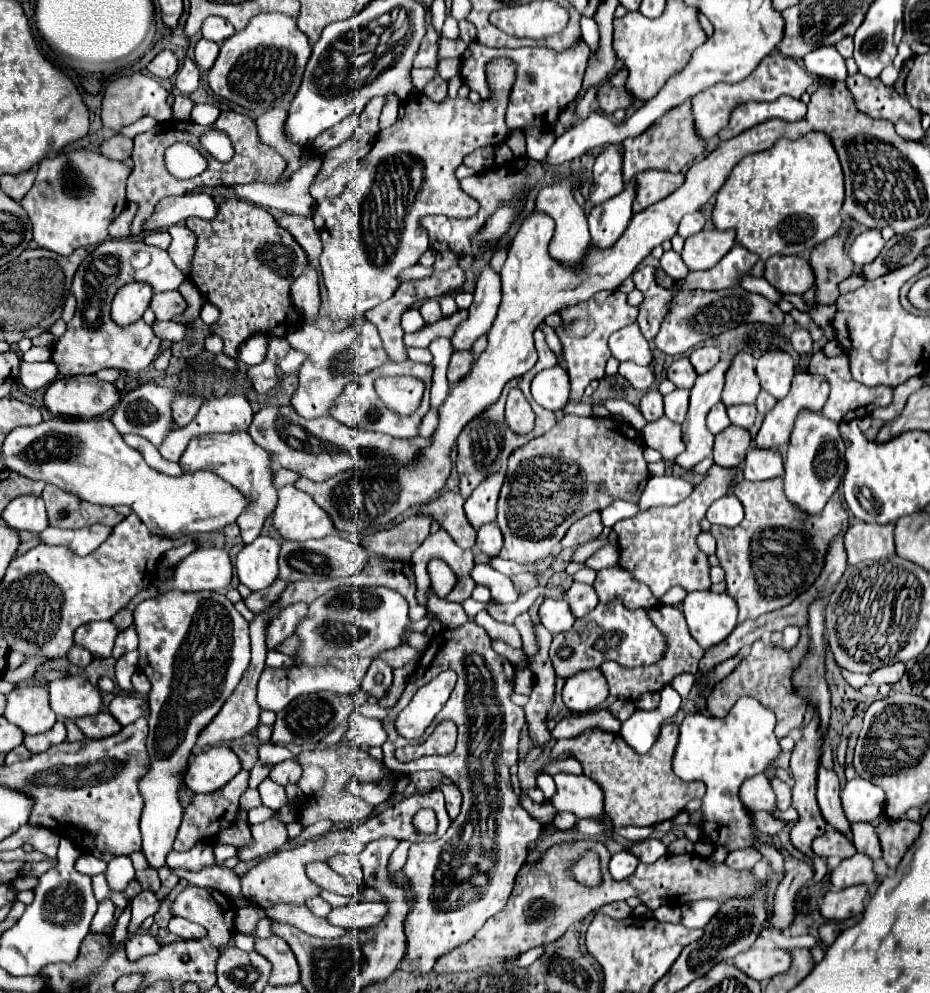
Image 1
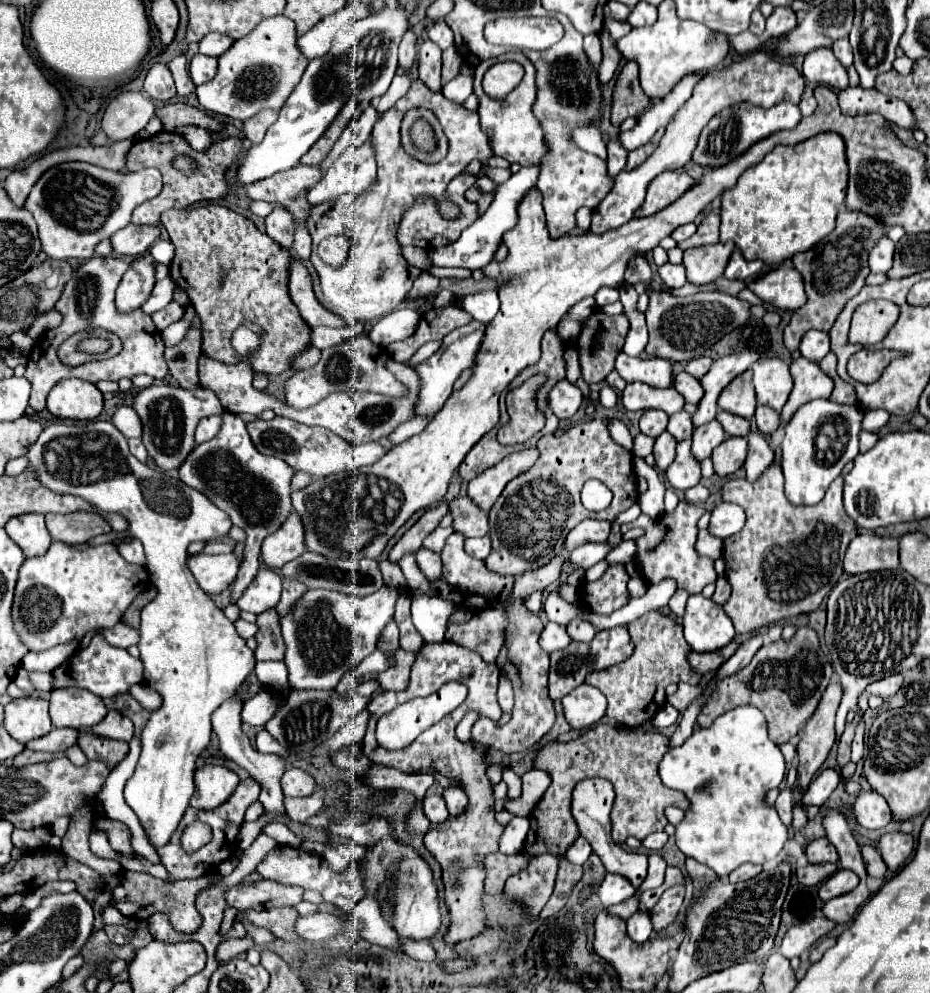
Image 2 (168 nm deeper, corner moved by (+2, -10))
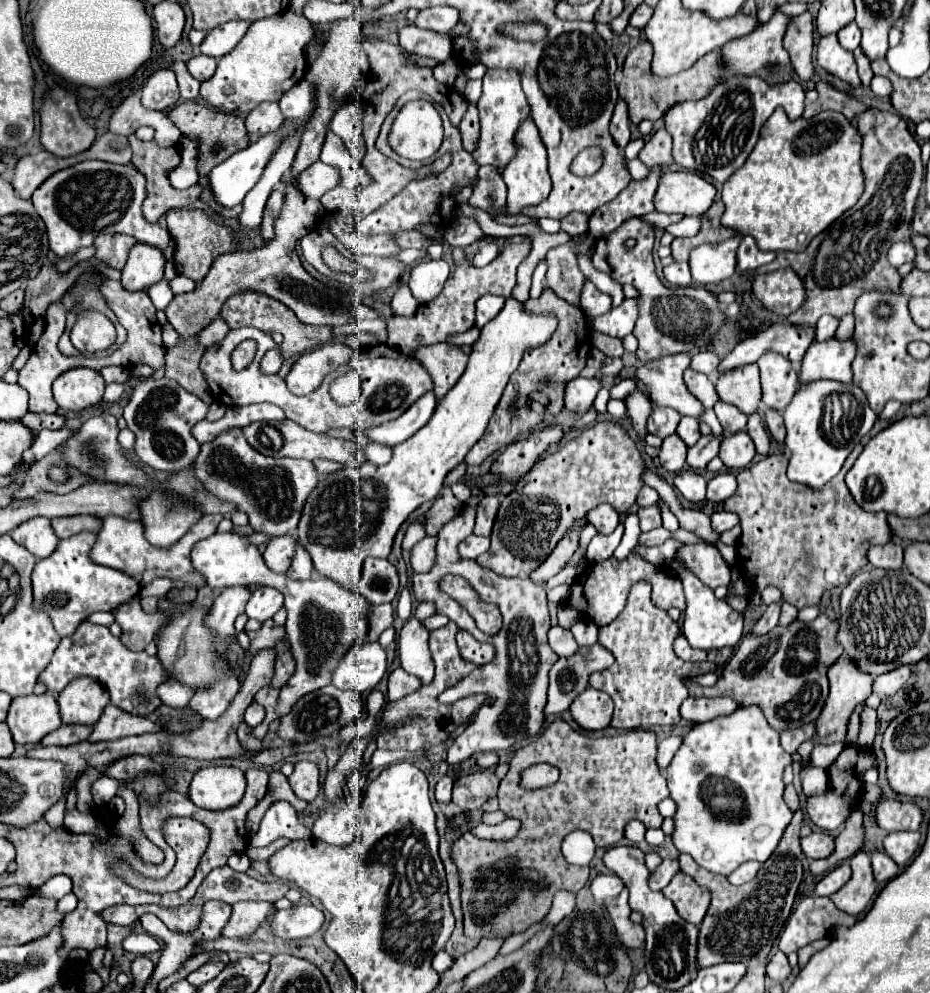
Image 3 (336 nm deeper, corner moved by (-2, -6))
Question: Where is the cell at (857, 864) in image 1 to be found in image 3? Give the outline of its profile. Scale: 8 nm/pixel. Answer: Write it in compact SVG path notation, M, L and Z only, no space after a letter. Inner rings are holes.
M848 862L836 866L832 872L828 872L816 886L814 886L814 894L816 896L830 896L834 894L838 888L842 888L846 882L850 880L850 866Z

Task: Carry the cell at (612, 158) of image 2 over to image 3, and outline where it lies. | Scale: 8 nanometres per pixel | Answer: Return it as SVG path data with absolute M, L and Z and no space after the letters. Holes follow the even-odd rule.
M620 100L614 108L614 116L610 122L610 134L614 136L620 148L624 148L630 142L630 120L628 120L628 108L624 100Z

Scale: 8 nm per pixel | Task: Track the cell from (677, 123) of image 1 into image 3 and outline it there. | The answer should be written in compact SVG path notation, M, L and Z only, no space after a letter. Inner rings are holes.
M658 128L652 138L646 142L638 156L648 168L654 166L670 166L674 162L672 158L672 138L664 128Z

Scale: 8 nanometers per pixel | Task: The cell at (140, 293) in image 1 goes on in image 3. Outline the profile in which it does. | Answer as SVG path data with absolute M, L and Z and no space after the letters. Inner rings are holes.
M136 242L130 252L126 266L122 268L122 284L126 290L144 290L164 276L164 252L146 242Z

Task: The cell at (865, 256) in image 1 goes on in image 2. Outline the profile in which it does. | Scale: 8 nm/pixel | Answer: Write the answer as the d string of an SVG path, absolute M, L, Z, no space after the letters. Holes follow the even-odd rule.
M880 238L872 250L868 252L868 266L870 272L886 272L890 268L892 262L892 254L894 254L894 242L890 238Z

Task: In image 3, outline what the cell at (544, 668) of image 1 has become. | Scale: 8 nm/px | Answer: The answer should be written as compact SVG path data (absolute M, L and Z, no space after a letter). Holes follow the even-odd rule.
M464 504L460 508L460 512L440 528L440 532L436 536L438 538L436 562L430 568L430 572L412 576L412 590L414 590L414 596L418 602L432 602L436 606L436 612L446 614L452 622L458 624L458 628L468 630L476 640L488 642L496 650L492 662L472 670L468 676L464 676L460 680L460 686L446 688L438 696L440 704L452 704L458 698L466 698L476 692L482 692L492 700L490 704L488 702L482 704L482 708L478 710L476 722L470 724L448 748L450 764L458 764L478 752L508 750L512 744L538 734L542 728L542 722L544 722L542 708L546 706L548 672L554 666L554 662L558 660L556 652L548 646L548 640L546 640L546 634L550 630L550 616L548 616L544 588L526 576L524 578L522 576L516 576L516 578L498 576L498 574L478 566L478 562L468 562L468 560L458 558L456 546L458 546L460 538L466 538L472 534L474 518L476 518L476 508L470 508L468 504ZM446 574L464 576L470 584L474 584L474 590L480 594L480 598L484 602L494 602L500 608L502 628L498 634L488 636L488 634L480 632L476 628L474 620L470 618L470 614L464 608L460 608L452 598L446 598L442 594L442 590L438 590L438 578L446 576ZM508 658L510 658L510 664L508 664ZM524 670L526 670L526 674L524 674Z

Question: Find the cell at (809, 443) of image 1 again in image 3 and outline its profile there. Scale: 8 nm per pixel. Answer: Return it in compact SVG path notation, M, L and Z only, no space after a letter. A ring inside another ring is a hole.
M836 380L800 384L784 412L784 424L788 430L786 446L792 452L788 478L810 488L822 488L840 472L846 456L852 452L856 442L872 430L876 418L878 416L868 406L866 394L854 384Z

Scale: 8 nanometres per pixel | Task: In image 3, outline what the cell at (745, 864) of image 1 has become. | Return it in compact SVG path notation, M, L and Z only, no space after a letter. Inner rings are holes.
M746 862L746 864L738 866L738 868L728 876L728 880L730 880L732 884L746 884L746 882L750 882L750 880L756 876L758 868L760 868L758 862Z

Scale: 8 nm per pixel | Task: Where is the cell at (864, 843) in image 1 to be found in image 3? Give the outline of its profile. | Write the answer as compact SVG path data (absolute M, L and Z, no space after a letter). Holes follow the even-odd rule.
M874 852L872 854L872 868L874 868L874 880L880 882L880 884L892 880L898 874L898 866L884 852Z

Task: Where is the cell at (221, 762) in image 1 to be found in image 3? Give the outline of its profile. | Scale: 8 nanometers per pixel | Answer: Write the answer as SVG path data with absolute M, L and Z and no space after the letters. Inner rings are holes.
M210 766L194 774L190 800L204 810L226 810L236 806L246 792L244 772L232 766Z

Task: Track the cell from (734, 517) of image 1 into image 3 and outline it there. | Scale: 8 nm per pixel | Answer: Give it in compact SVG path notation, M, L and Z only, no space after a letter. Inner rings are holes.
M716 510L716 512L712 514L712 530L714 530L716 534L722 534L722 532L734 528L736 524L738 524L738 516L732 514L732 512Z

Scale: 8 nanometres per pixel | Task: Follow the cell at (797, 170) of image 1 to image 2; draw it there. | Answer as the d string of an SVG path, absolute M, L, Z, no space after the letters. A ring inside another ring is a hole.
M822 132L796 146L776 146L760 164L748 168L732 190L722 194L720 242L732 240L746 260L762 260L768 266L782 264L798 252L822 242L836 226L836 214L846 198L848 170L844 142L834 132Z

